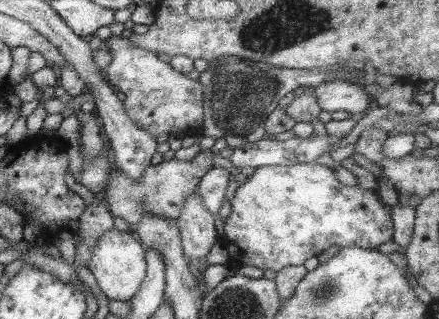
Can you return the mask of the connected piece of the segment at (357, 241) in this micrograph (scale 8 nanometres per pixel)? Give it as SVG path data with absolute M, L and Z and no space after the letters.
M314 161L296 165L262 165L256 167L254 173L246 177L246 181L234 191L230 201L230 215L224 221L222 241L230 251L230 257L238 255L244 267L278 273L286 265L304 265L308 259L318 257L332 247L360 247L366 251L378 251L378 247L392 241L394 235L390 211L392 207L384 205L378 189L342 185L334 175L334 169L326 169Z

